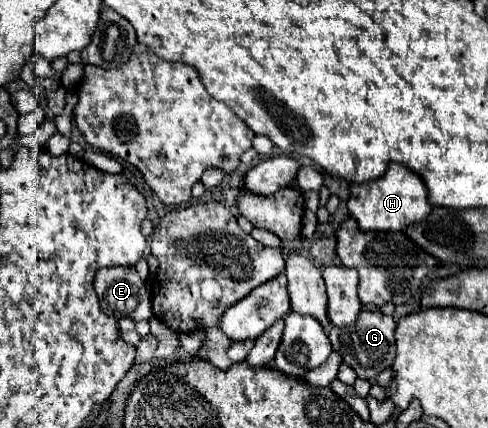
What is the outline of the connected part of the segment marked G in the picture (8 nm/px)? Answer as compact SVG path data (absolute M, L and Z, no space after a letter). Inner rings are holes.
M363 310L355 326L347 326L347 328L333 326L329 330L329 340L333 348L343 356L343 362L349 364L359 378L373 380L381 370L389 368L395 360L395 350L397 350L395 328L397 324L393 316L385 316L381 310Z

